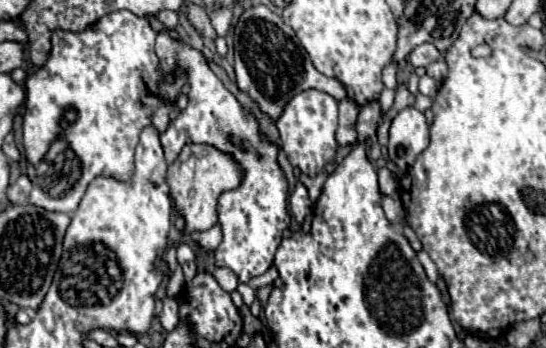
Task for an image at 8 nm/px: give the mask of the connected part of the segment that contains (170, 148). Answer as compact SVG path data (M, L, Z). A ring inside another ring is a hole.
M163 32L157 34L155 50L159 60L169 70L175 66L185 68L189 76L187 82L191 84L187 108L181 110L177 118L169 120L167 130L161 132L161 146L167 164L179 156L185 144L197 142L227 152L239 164L239 168L243 168L243 180L239 188L219 196L217 222L221 226L223 240L215 250L215 266L225 266L239 276L239 282L249 282L251 278L261 276L271 268L281 234L291 224L291 214L287 210L289 184L277 162L279 146L269 142L259 132L257 118L247 108L243 108L237 98L223 86L199 50L191 48L189 44L175 42Z

